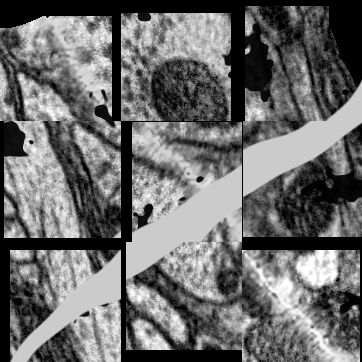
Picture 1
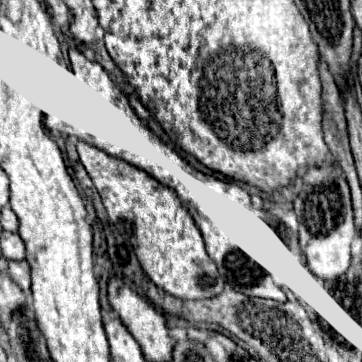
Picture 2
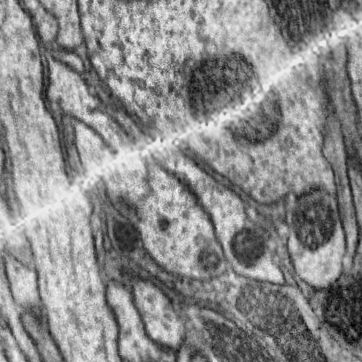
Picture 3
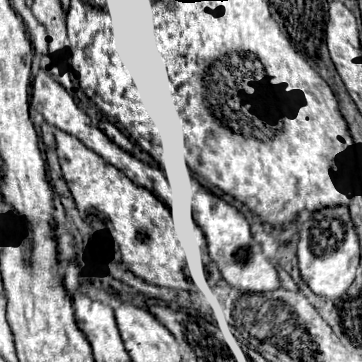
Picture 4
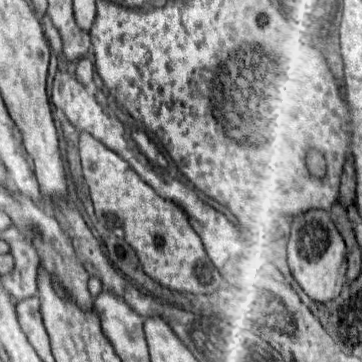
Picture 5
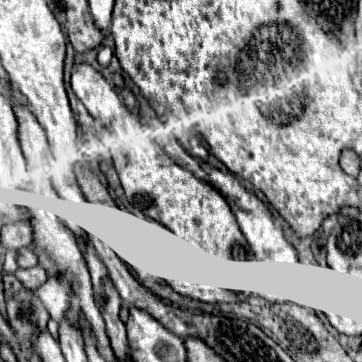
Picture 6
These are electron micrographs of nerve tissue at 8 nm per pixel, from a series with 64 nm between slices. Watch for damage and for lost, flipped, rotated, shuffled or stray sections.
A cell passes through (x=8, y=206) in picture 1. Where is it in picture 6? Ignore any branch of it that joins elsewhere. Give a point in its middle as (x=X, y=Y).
(x=19, y=236)

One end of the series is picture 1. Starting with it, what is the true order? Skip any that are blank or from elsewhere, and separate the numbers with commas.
1, 2, 3, 4, 5, 6

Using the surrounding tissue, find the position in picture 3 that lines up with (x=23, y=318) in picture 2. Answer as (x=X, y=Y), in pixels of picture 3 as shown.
(x=29, y=293)

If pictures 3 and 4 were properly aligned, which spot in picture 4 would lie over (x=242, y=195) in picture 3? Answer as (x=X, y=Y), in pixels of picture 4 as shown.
(x=248, y=205)

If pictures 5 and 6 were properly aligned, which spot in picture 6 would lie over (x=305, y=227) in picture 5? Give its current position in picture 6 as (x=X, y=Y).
(x=343, y=217)

